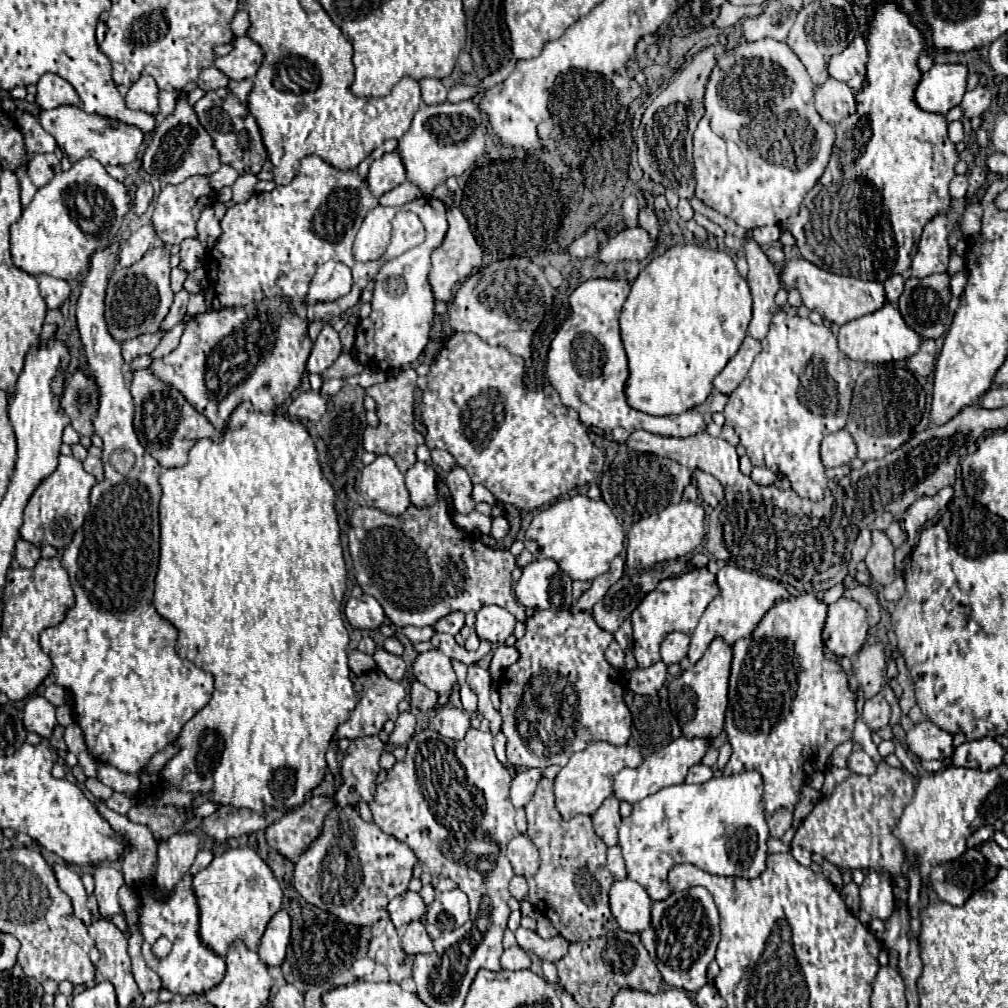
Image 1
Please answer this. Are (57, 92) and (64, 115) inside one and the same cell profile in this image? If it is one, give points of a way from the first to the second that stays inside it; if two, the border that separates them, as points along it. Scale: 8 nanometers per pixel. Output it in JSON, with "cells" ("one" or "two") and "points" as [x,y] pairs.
{"cells":"two","points":[[41,109],[53,110],[53,108],[63,106]]}

